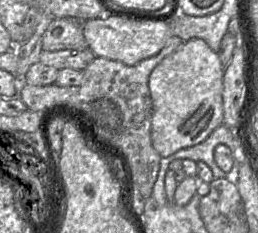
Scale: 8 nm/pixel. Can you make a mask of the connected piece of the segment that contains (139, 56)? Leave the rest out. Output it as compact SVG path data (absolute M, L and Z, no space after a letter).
M108 16L108 18L88 19L83 25L83 34L88 48L96 57L104 57L120 61L126 65L136 65L140 61L159 53L173 36L170 19L161 22L138 22L122 17Z

